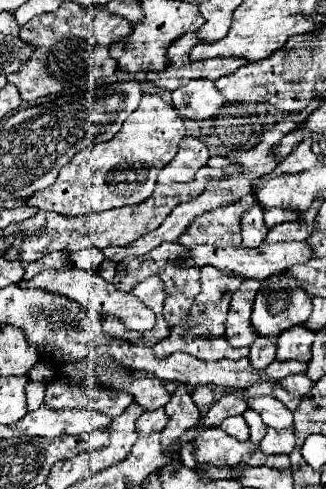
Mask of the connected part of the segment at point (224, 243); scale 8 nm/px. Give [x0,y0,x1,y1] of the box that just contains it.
[179,194,255,248]

